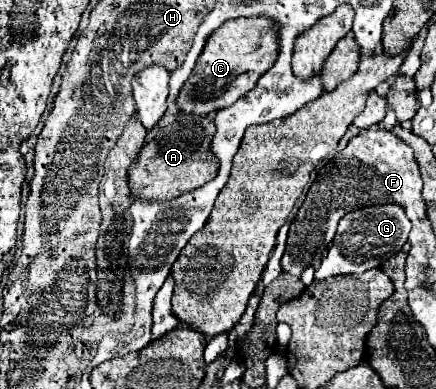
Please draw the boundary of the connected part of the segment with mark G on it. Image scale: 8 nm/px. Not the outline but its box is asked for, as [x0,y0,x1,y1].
[316,205,412,279]

